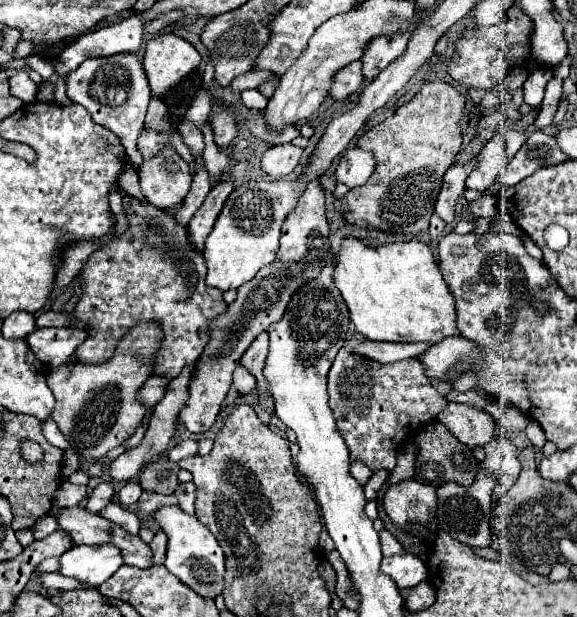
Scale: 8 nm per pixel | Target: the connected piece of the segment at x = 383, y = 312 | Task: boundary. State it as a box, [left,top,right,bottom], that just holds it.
[333,238,459,342]

